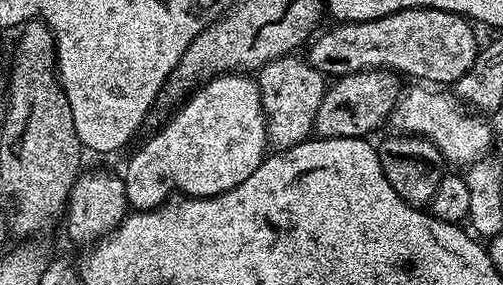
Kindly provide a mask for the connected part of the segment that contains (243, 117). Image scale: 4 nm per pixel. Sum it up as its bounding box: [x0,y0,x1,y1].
[123,74,265,211]

